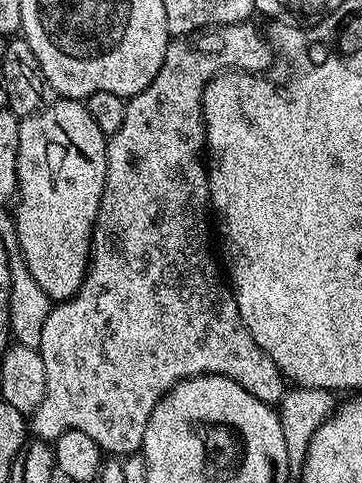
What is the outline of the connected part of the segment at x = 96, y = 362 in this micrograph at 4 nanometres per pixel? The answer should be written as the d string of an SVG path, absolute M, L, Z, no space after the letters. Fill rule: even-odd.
M254 23L242 24L212 24L209 28L200 28L198 32L190 32L188 36L174 37L165 50L165 58L161 62L161 70L157 70L157 78L145 86L136 96L127 100L125 122L121 122L121 130L113 134L107 141L107 169L105 170L105 190L101 194L101 206L95 219L95 234L91 245L91 262L87 266L87 273L81 286L71 296L70 300L58 301L52 307L49 318L45 318L45 326L41 329L41 342L38 350L41 362L45 362L45 390L47 396L41 398L41 406L30 413L29 432L36 440L54 442L65 430L81 430L81 434L93 438L97 446L104 453L115 458L122 458L138 453L143 447L145 426L149 422L149 414L153 414L153 406L174 384L181 383L194 376L224 376L237 386L249 390L253 398L261 398L261 402L275 406L283 399L285 391L285 377L283 372L253 342L253 334L241 322L241 314L237 310L235 294L231 291L221 264L215 261L211 253L211 232L207 229L207 216L209 220L209 186L207 185L208 165L205 163L205 145L207 131L203 125L203 91L205 86L217 75L228 70L238 70L248 74L259 74L263 67L271 60L272 45L254 28Z

